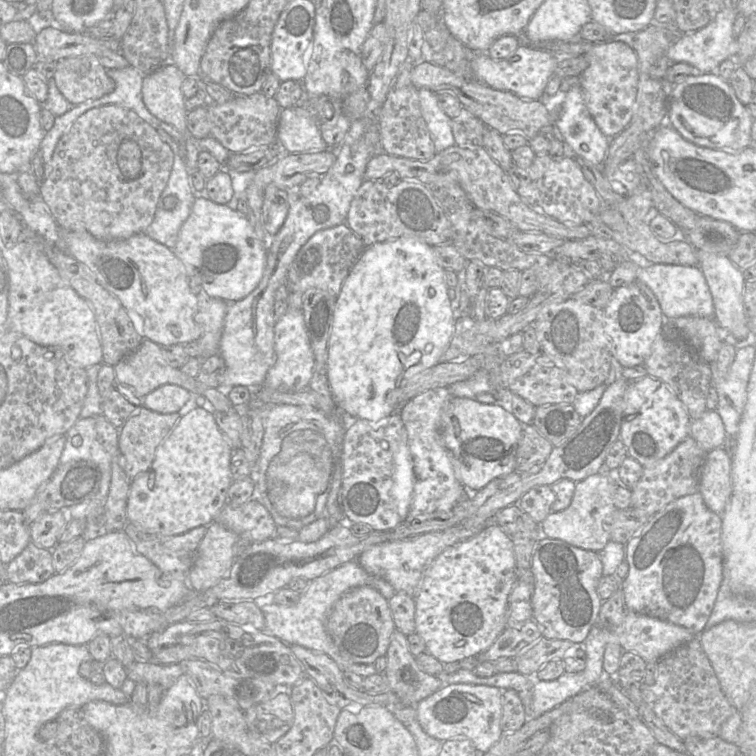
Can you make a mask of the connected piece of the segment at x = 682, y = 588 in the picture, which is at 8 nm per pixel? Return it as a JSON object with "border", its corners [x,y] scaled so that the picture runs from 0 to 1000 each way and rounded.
{"border":[[[923,648],[893,660],[868,677],[827,720],[827,741],[832,746],[832,755],[821,770],[821,778],[828,806],[902,828],[926,840],[934,831],[956,767],[954,706],[955,681],[937,673]]]}

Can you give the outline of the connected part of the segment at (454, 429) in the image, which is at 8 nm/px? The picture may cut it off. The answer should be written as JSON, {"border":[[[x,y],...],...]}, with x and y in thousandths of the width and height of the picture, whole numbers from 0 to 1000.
{"border":[[[599,524],[585,542],[582,574],[603,635],[627,652],[653,634],[680,624],[690,567],[692,562],[660,533],[639,534],[630,528]]]}

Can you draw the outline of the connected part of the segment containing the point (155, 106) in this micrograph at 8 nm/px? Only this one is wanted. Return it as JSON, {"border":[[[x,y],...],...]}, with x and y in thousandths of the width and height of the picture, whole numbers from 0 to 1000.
{"border":[[[221,83],[192,99],[188,112],[188,131],[196,146],[239,176],[247,171],[249,147],[241,120],[245,102],[233,86]]]}

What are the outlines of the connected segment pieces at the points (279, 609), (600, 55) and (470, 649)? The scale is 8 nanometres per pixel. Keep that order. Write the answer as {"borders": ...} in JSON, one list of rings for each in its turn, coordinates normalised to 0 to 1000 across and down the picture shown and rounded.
{"borders":[[[[462,742],[409,769],[405,780],[397,786],[396,795],[386,802],[361,798],[360,791],[348,795],[344,804],[351,817],[351,833],[381,853],[398,853],[433,865],[452,888],[468,889],[479,896],[496,892],[499,888],[493,878],[472,877],[454,869],[431,833],[431,823],[443,798],[456,783],[475,775],[493,776],[512,794],[524,786],[515,770],[485,758],[472,742]]],[[[803,53],[783,57],[772,74],[778,87],[766,101],[766,112],[774,139],[795,175],[810,184],[833,165],[840,149],[845,106],[843,71],[824,54]]],[[[649,690],[627,709],[585,729],[562,755],[548,787],[549,837],[583,877],[630,870],[669,828],[672,788],[685,766],[676,710]]]]}

